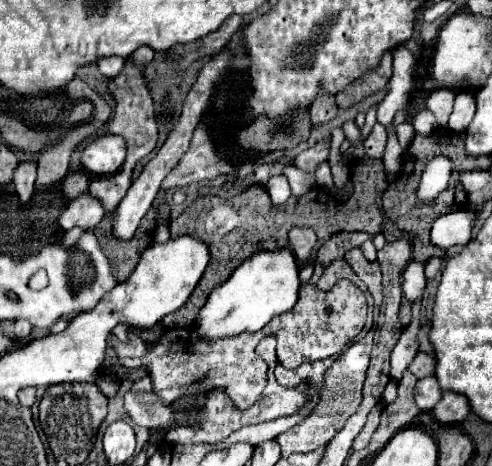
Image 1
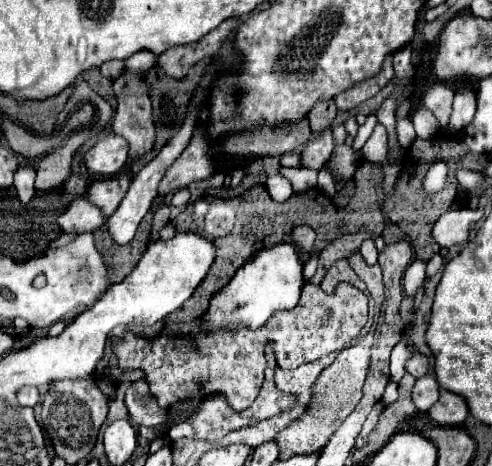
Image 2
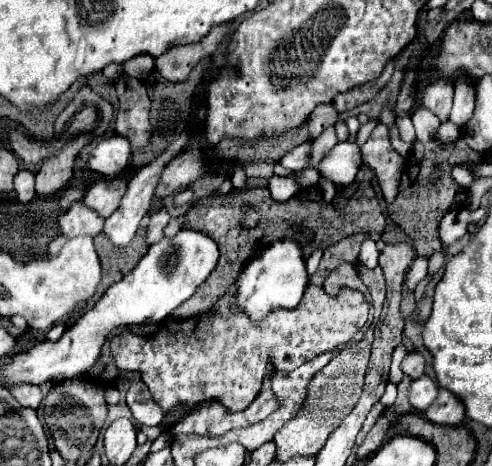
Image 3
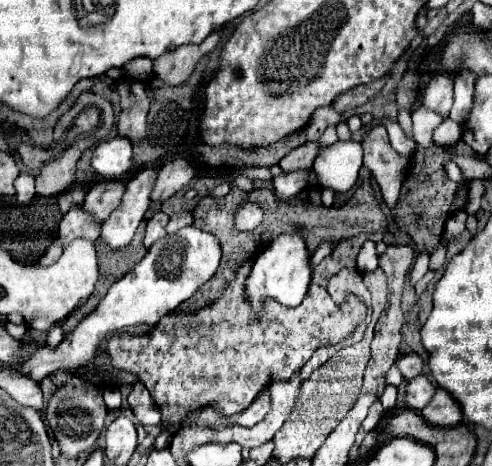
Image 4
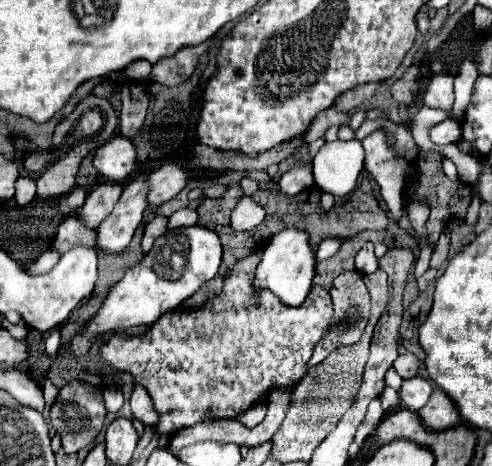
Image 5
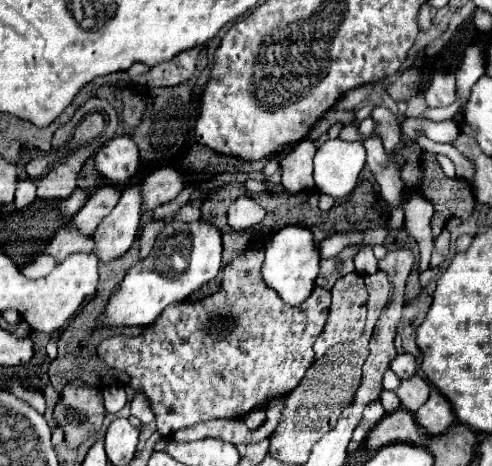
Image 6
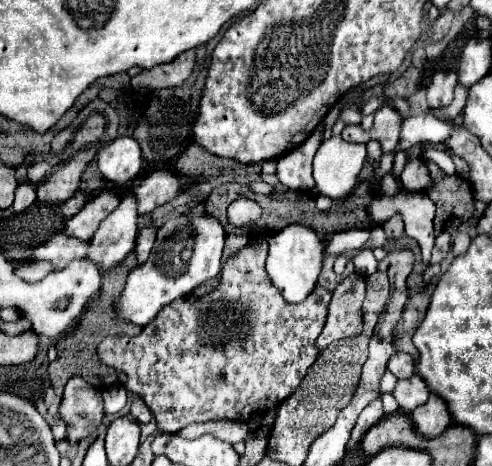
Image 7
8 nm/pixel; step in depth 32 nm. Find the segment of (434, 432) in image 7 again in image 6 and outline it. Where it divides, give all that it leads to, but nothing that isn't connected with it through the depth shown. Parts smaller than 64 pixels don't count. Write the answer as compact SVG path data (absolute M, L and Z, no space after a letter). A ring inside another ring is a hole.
M430 392L428 402L422 408L418 408L418 412L414 416L426 434L446 432L448 426L458 422L446 396L440 392Z

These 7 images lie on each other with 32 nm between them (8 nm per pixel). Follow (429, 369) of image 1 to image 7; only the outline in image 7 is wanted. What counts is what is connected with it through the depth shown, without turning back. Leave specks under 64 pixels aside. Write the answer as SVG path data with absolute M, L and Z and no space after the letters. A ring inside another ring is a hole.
M396 352L390 362L388 362L388 370L396 376L396 378L408 378L416 372L416 364L414 358L406 352Z

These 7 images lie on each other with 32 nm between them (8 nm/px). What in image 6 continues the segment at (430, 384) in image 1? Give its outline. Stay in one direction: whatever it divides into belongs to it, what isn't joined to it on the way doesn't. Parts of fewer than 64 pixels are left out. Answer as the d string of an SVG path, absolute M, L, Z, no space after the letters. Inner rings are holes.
M412 376L408 380L402 380L400 388L396 390L400 404L408 410L408 412L416 412L420 406L424 406L424 402L430 396L430 384L428 380L420 378L420 376Z

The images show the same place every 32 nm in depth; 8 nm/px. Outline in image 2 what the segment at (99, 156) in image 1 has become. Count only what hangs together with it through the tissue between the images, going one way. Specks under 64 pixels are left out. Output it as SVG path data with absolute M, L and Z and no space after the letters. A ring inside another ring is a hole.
M108 134L104 140L100 140L84 154L86 168L102 176L114 176L122 172L126 162L128 162L128 142L116 134Z

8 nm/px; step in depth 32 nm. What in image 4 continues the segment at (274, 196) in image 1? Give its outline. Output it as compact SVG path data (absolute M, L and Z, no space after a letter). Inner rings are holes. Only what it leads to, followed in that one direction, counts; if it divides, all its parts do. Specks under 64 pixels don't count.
M298 170L298 172L288 172L284 176L272 178L272 186L274 186L274 196L280 200L288 200L292 196L296 196L308 182L308 172L306 170Z

